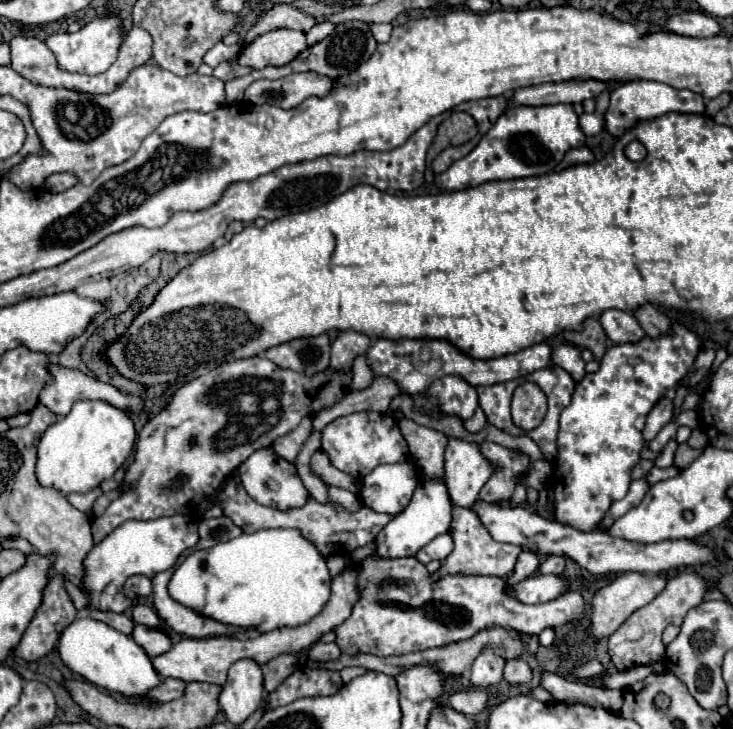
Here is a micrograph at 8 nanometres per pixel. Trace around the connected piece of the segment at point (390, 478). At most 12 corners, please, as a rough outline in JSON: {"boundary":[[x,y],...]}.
{"boundary":[[412,461],[378,465],[362,479],[360,499],[398,515],[412,499]]}

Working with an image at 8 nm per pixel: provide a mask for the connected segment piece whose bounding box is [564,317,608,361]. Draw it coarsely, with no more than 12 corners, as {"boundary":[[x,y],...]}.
{"boundary":[[588,317],[580,331],[564,331],[564,339],[592,349],[600,361],[606,333],[598,317]]}

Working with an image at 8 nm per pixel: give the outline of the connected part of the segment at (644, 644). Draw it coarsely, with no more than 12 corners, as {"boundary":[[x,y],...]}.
{"boundary":[[682,571],[610,637],[618,671],[664,659],[666,625],[702,603],[706,581]]}

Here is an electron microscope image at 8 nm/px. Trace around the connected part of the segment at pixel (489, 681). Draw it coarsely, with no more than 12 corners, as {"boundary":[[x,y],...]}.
{"boundary":[[488,647],[474,661],[470,683],[496,685],[502,679],[504,659]]}

